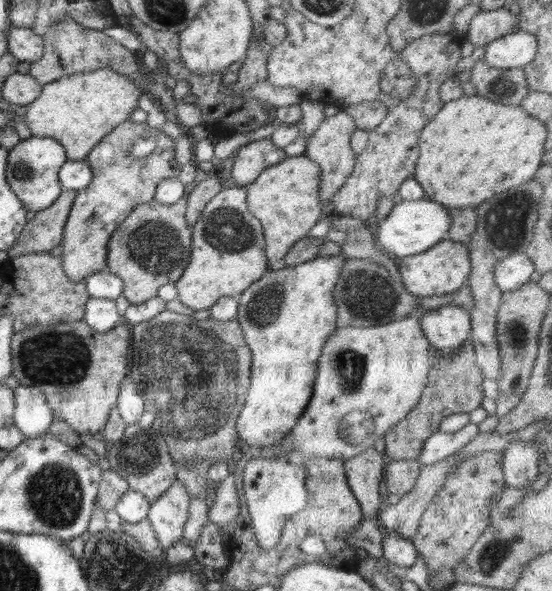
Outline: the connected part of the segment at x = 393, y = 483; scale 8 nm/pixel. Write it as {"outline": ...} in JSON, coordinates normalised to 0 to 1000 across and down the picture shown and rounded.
{"outline":[[[750,777],[701,778],[696,824],[710,836],[730,841],[754,819],[764,787]]]}

